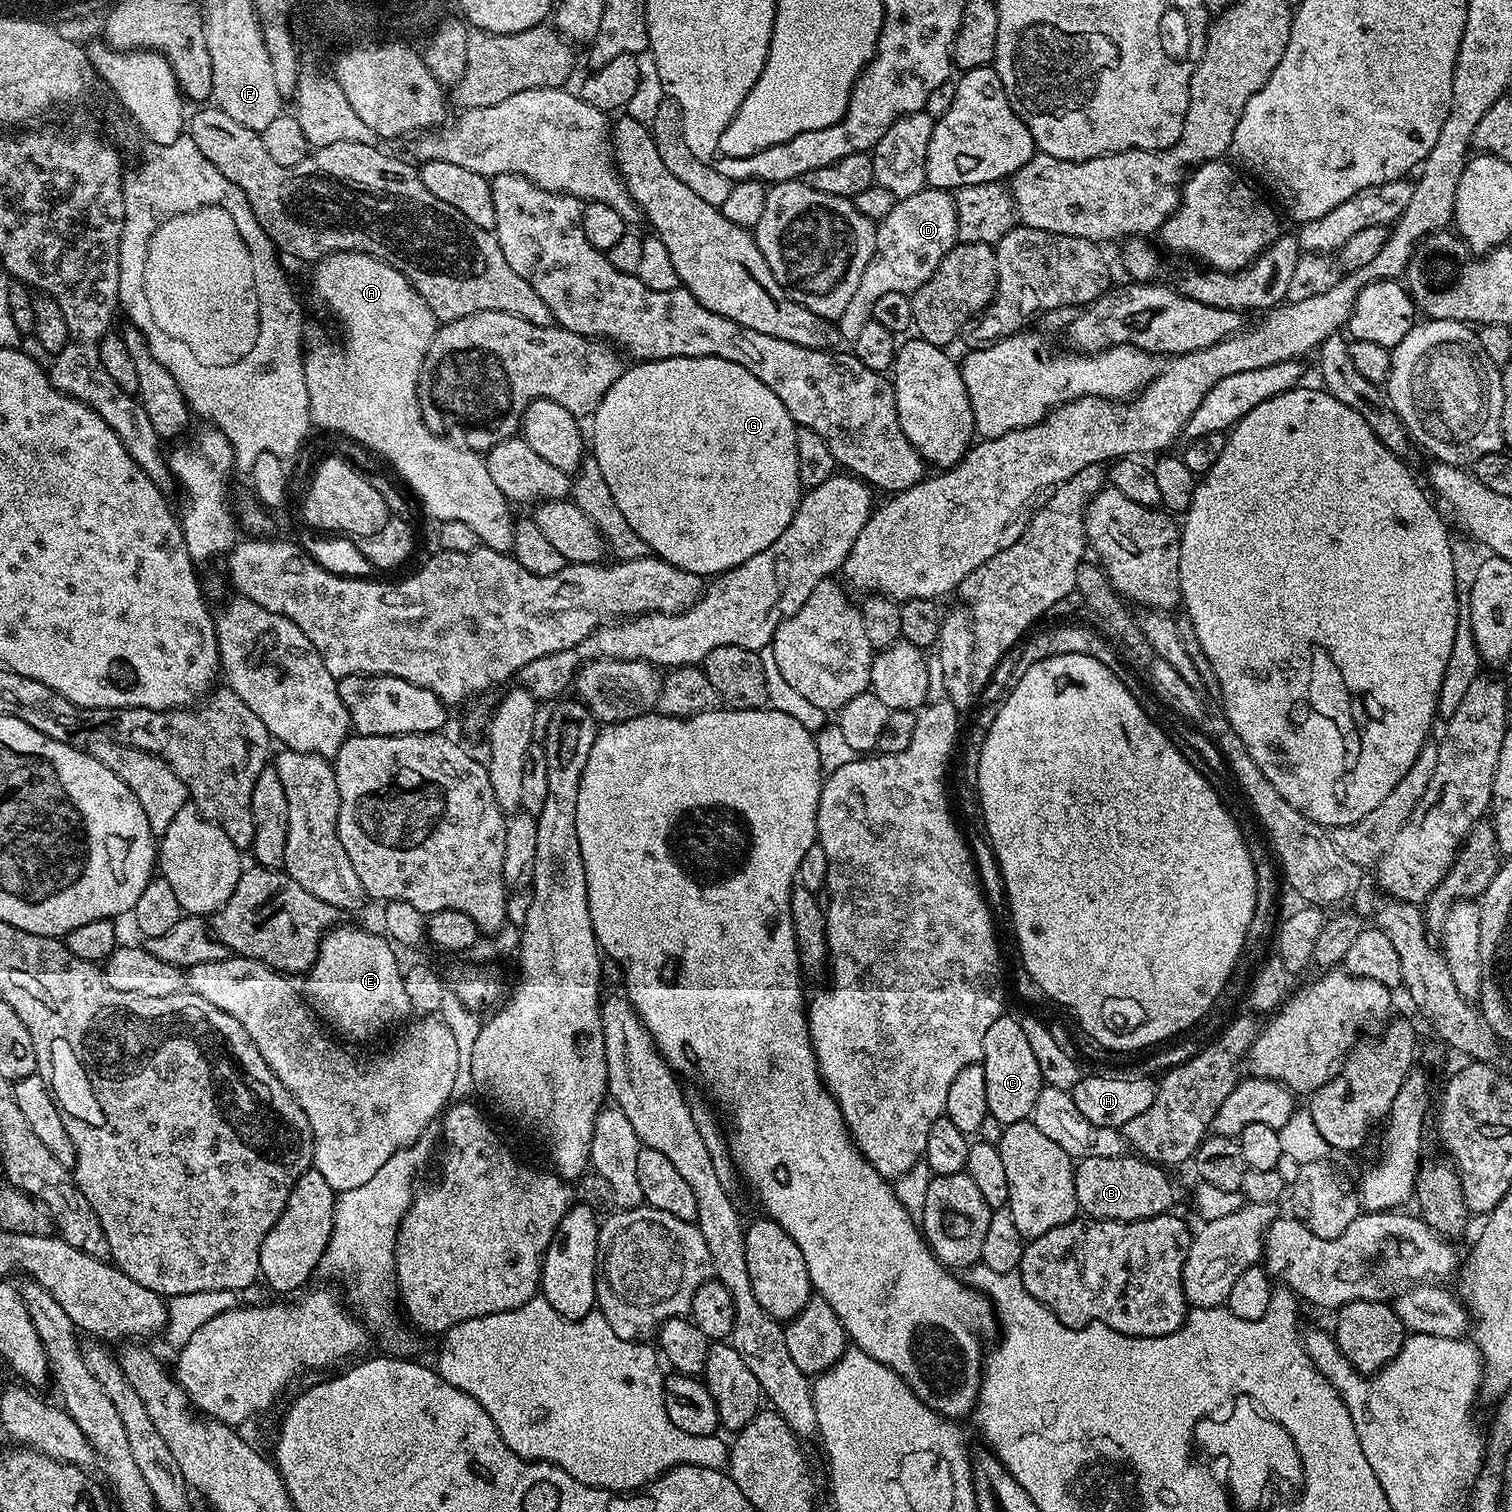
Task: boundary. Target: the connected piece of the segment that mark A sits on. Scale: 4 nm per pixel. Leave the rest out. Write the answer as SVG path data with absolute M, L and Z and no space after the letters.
M351 250L346 252L329 252L321 255L320 259L315 261L313 268L316 269L312 272L312 292L336 315L336 320L340 323L341 330L344 331L344 341L341 344L335 344L334 341L327 340L324 336L309 335L307 337L306 347L302 352L302 363L304 365L306 394L308 395L308 415L311 423L315 427L317 424L318 427L325 428L328 432L337 432L338 435L345 436L346 439L353 440L354 443L361 444L362 447L369 448L372 452L377 452L408 483L409 490L420 499L421 506L428 511L426 513L431 519L439 522L445 520L466 522L466 526L470 526L470 530L474 530L474 534L478 534L483 547L495 552L507 553L513 547L516 534L514 515L512 516L511 512L513 509L510 507L509 500L502 494L502 490L498 490L498 486L494 486L494 478L490 478L490 470L485 457L481 453L471 452L468 448L462 448L459 444L453 444L452 441L444 439L443 436L435 436L424 424L424 419L420 413L416 383L418 382L418 374L424 361L424 355L438 327L436 315L430 310L430 306L426 306L426 302L420 297L418 290L414 290L414 286L408 281L407 276L402 275L398 269L390 266L386 261L380 260L376 256L371 256L368 252L354 252Z

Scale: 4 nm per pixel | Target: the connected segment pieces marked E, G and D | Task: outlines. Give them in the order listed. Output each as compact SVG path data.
M346 924L334 928L321 940L319 954L305 977L304 992L313 1011L327 1023L332 1022L354 1038L370 1038L404 1019L407 1021L413 1011L404 989L403 969L398 964L395 947L383 935L380 936L350 928Z
M679 356L669 360L645 360L625 367L624 373L606 390L606 398L596 408L590 417L592 436L590 432L590 452L595 456L598 466L602 466L602 475L606 478L606 486L610 486L610 494L614 494L614 502L618 502L618 510L634 526L634 534L648 544L649 549L656 554L670 555L670 563L675 568L693 572L701 578L715 578L722 572L737 568L746 558L754 558L786 526L790 526L790 518L794 518L796 507L800 505L802 489L798 478L798 458L796 457L796 429L798 427L791 414L782 406L778 394L770 390L750 370L738 366L734 362L726 362L713 356Z
M926 186L918 194L910 194L906 198L896 200L893 205L893 208L885 214L884 221L879 221L876 224L876 249L870 262L866 262L866 270L862 270L858 290L854 290L850 303L840 315L838 336L841 341L851 342L854 338L858 338L862 326L866 326L866 322L872 319L874 302L878 302L878 298L895 292L911 294L920 288L922 282L926 282L930 278L930 274L934 274L938 262L942 262L944 255L958 243L956 238L956 201L951 191Z

